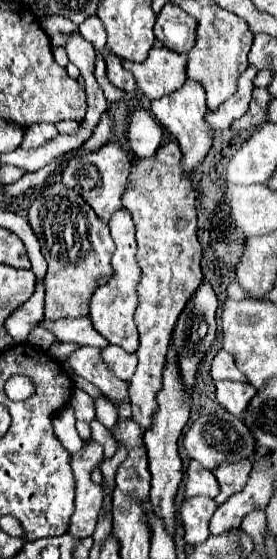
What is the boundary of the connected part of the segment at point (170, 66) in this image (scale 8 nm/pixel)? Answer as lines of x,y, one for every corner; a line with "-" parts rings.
154,45
146,57
146,61
124,61
124,69
132,71
138,89
148,99
160,99
174,89
180,89
186,81
186,63
188,57
182,53
172,53
162,45

